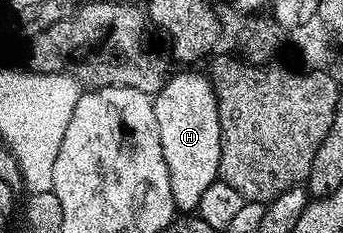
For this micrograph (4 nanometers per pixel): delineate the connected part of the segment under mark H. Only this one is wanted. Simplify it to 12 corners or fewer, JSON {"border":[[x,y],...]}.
{"border":[[178,70],[153,97],[175,209],[219,179],[209,75]]}

